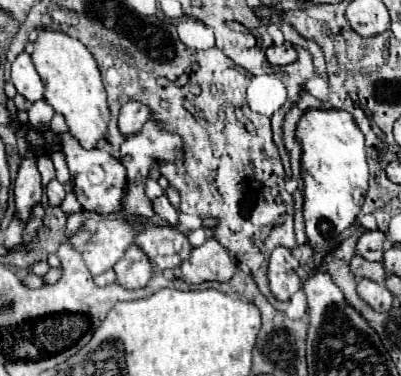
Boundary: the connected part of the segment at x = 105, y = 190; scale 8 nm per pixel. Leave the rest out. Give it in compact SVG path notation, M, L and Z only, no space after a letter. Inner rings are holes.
M69 133L61 135L61 143L63 143L63 151L67 157L69 171L71 171L71 181L75 187L79 185L77 199L83 205L83 209L95 211L99 215L109 215L109 213L121 211L123 209L123 195L125 195L125 187L127 187L125 167L117 159L113 159L107 151L83 149Z

